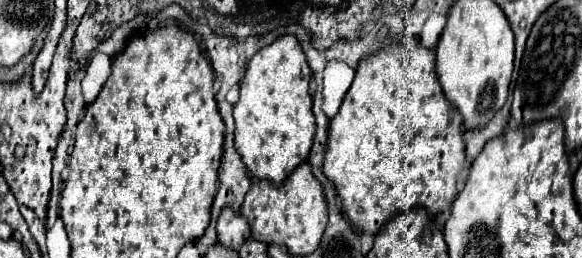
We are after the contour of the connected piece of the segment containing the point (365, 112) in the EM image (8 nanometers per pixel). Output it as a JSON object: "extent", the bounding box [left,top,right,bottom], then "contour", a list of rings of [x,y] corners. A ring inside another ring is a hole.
{"extent":[322,39,464,235],"contour":[[[396,39],[392,47],[360,63],[336,119],[330,121],[322,171],[336,187],[342,213],[360,233],[376,235],[390,219],[410,209],[426,209],[430,215],[438,215],[454,201],[458,175],[464,167],[462,123],[460,113],[442,95],[434,63],[434,51],[422,47],[418,39]]]}

